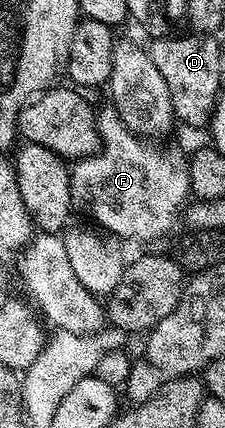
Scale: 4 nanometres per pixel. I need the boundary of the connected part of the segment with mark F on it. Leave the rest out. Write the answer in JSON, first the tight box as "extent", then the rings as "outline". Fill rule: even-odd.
{"extent":[70,106,192,242],"outline":[[[113,106],[99,107],[96,115],[100,147],[70,168],[71,205],[91,216],[99,229],[112,235],[135,242],[168,235],[192,196],[187,153],[178,148],[165,148],[162,142],[130,131]]]}

